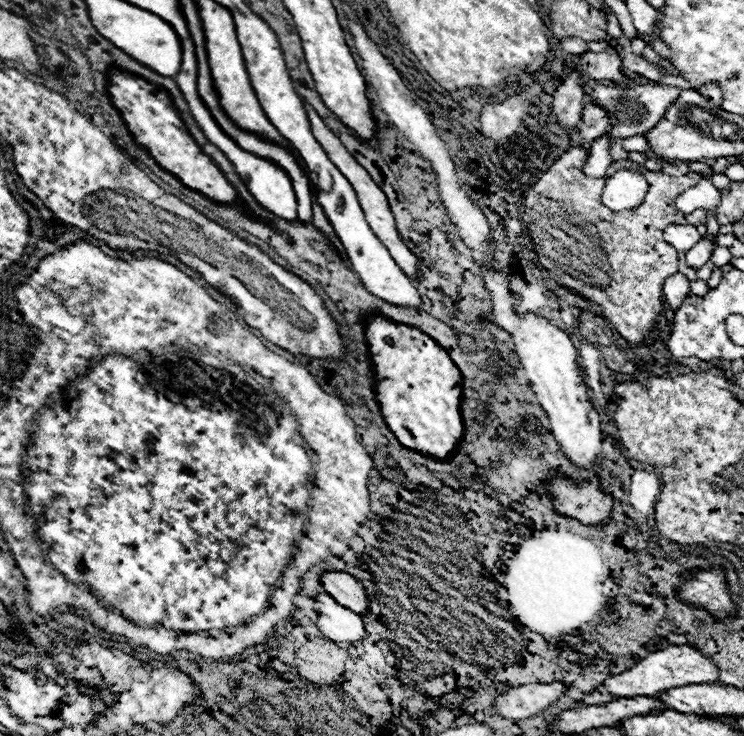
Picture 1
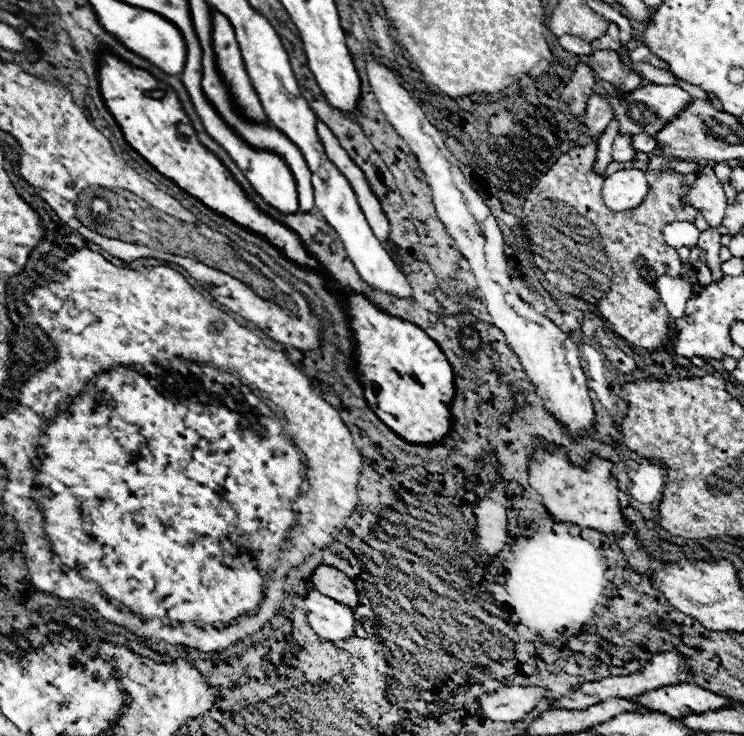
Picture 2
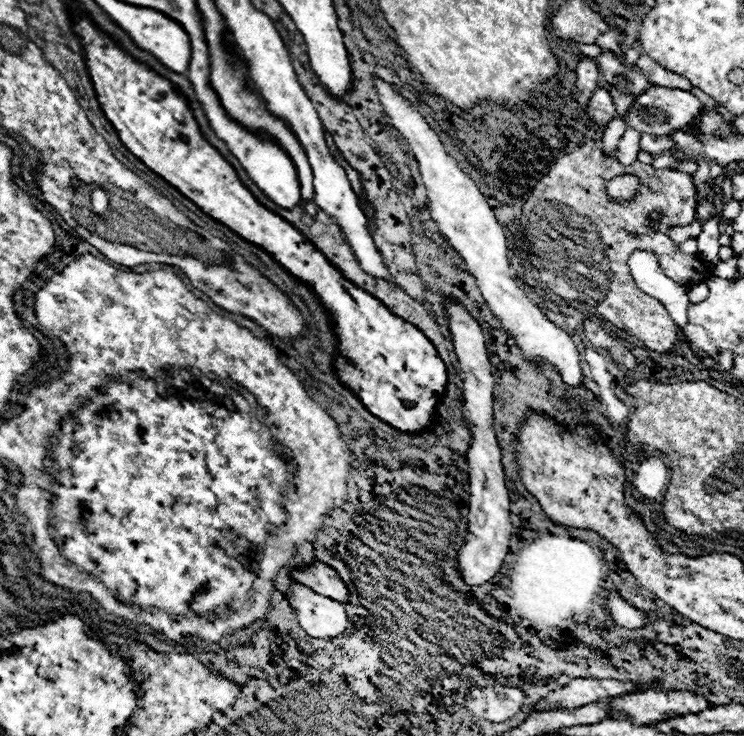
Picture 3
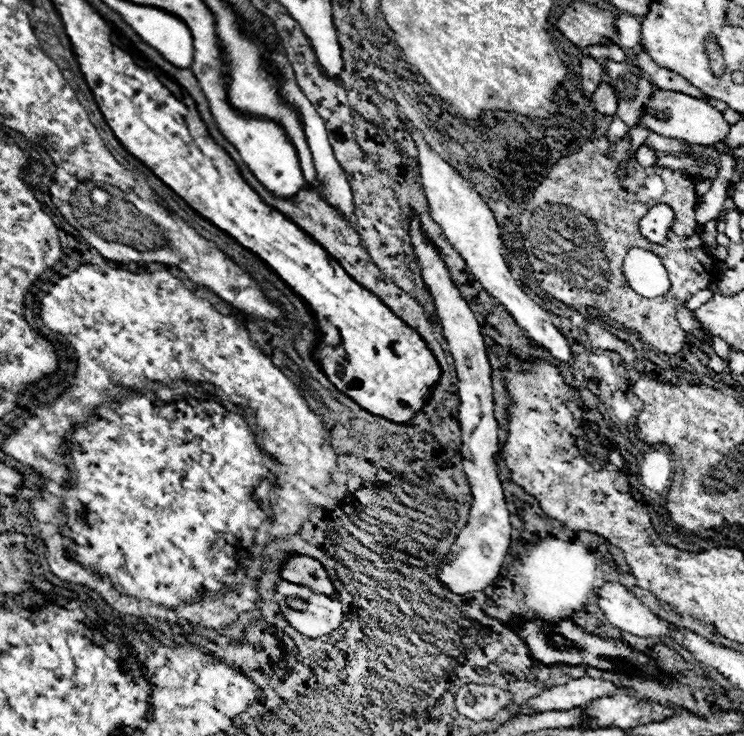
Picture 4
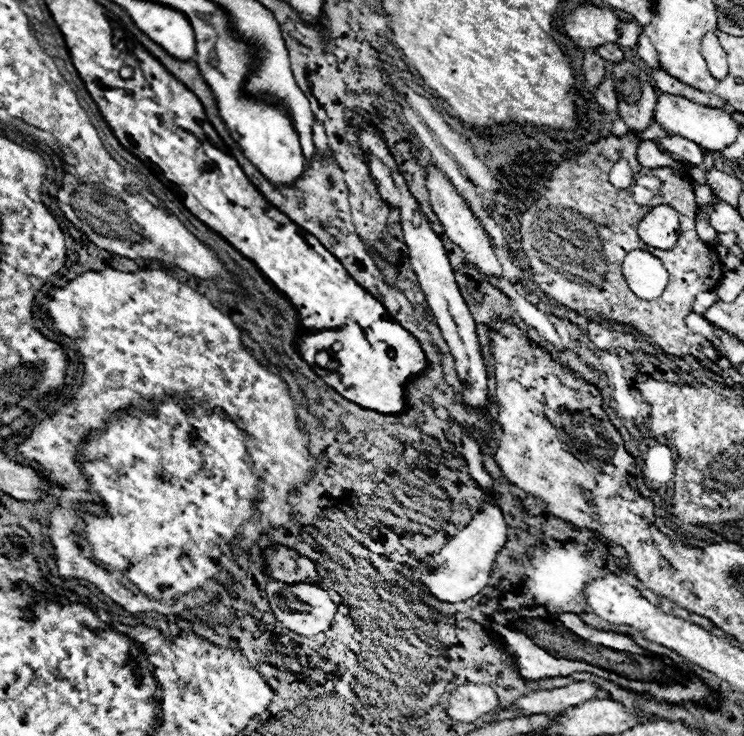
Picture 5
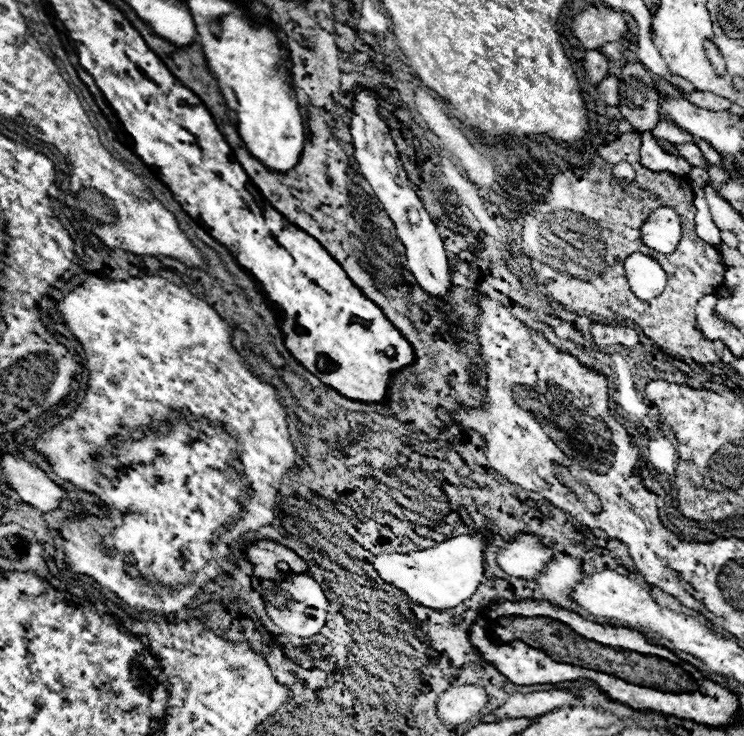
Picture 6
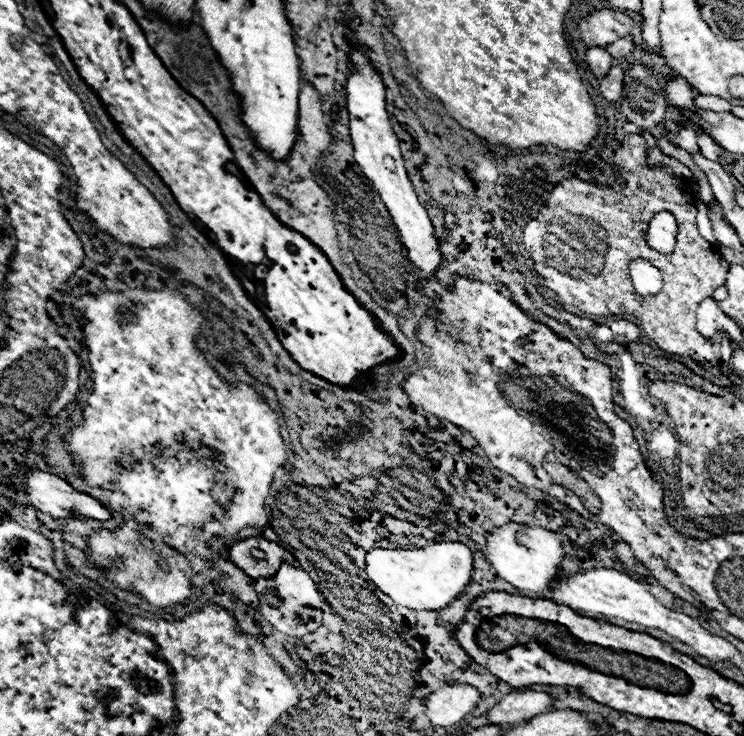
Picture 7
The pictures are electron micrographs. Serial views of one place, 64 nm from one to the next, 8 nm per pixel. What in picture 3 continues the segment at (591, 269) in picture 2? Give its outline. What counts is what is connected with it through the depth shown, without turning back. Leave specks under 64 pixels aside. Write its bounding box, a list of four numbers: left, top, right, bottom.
[528,142,706,350]

